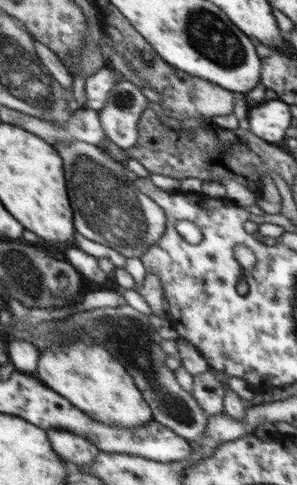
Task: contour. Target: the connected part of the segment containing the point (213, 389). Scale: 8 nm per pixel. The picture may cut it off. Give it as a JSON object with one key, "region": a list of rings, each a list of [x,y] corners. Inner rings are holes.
{"region":[[[210,372],[193,375],[192,393],[197,404],[210,415],[225,413],[224,396],[226,384]]]}

